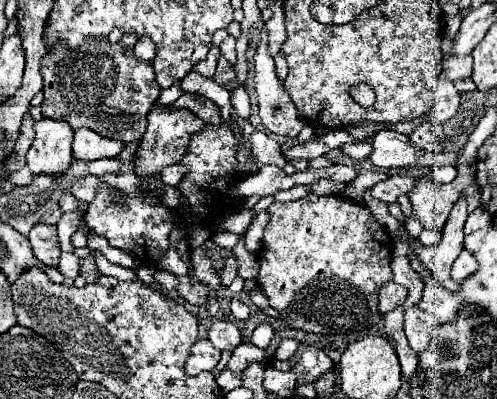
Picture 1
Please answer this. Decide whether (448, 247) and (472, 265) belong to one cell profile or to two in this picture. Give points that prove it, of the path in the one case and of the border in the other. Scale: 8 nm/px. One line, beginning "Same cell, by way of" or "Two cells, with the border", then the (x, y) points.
Two cells, with the border (462, 283), (455, 281), (452, 278), (451, 269), (454, 265), (454, 262), (456, 261), (456, 258), (460, 256), (463, 249)

